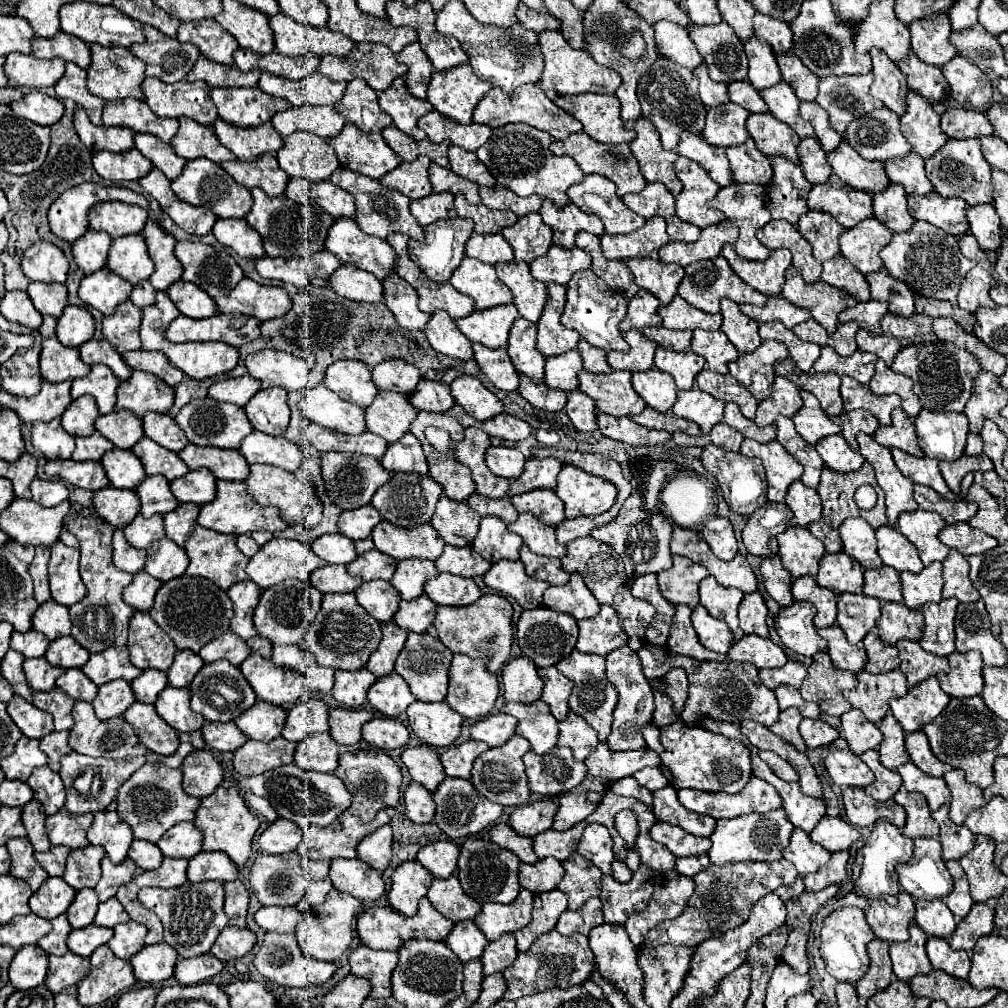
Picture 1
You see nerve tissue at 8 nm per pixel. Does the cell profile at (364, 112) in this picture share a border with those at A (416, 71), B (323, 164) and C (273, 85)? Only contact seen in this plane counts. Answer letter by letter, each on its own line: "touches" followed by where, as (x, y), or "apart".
A: apart
B: apart
C: touches (343, 94)

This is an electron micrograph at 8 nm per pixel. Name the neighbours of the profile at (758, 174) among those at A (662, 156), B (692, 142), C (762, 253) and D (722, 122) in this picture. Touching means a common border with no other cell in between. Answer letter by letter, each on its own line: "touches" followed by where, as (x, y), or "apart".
A: apart
B: touches (729, 164)
C: touches (750, 182)
D: touches (737, 144)

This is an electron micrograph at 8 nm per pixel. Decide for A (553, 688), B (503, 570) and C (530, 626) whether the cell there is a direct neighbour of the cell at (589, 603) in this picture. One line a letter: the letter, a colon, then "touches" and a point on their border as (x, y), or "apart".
A: apart
B: touches (543, 593)
C: touches (561, 612)

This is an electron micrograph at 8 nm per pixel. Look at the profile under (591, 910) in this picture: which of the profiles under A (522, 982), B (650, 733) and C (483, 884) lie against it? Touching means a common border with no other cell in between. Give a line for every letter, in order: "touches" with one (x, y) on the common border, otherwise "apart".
A: touches (570, 934)
B: apart
C: apart

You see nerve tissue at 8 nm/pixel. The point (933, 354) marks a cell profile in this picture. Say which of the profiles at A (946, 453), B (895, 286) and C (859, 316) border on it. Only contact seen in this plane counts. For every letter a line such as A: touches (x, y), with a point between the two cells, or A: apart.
A: touches (941, 411)
B: apart
C: apart

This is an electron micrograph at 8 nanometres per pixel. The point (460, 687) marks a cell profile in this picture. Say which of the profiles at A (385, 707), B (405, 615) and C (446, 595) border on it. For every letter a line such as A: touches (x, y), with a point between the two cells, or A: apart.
A: apart
B: apart
C: apart

